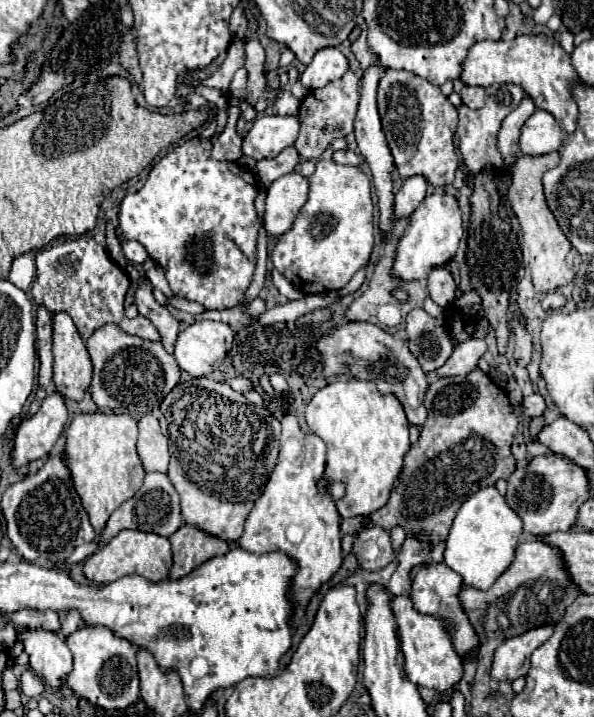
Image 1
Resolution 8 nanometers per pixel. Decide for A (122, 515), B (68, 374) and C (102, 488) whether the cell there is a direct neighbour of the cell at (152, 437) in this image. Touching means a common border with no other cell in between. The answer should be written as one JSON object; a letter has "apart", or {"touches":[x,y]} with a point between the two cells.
{"A":{"touches":[156,471]},"B":"apart","C":{"touches":[137,449]}}

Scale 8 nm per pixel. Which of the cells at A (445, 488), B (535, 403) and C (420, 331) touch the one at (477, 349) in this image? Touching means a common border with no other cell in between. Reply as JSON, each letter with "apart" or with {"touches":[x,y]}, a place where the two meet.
{"A":{"touches":[449,377]},"B":"apart","C":{"touches":[445,362]}}

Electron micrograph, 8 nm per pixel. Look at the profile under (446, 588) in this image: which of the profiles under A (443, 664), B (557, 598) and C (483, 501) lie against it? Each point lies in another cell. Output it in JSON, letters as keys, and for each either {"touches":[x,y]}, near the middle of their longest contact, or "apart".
{"A":{"touches":[440,622]},"B":{"touches":[466,613]},"C":{"touches":[454,571]}}

